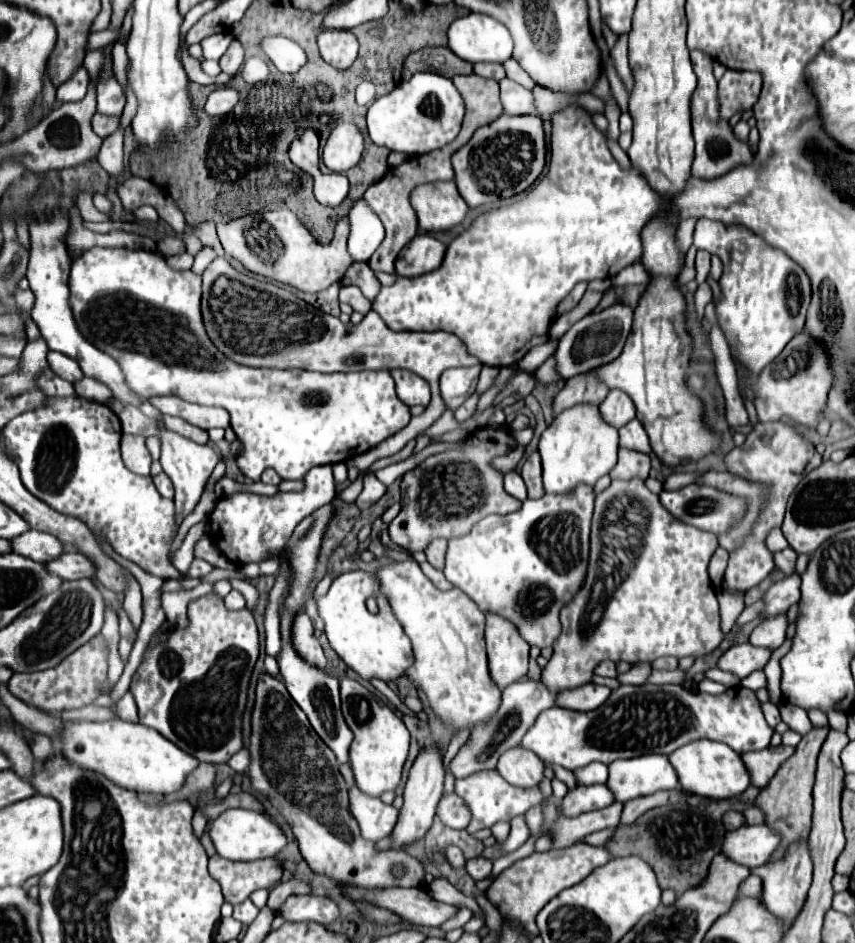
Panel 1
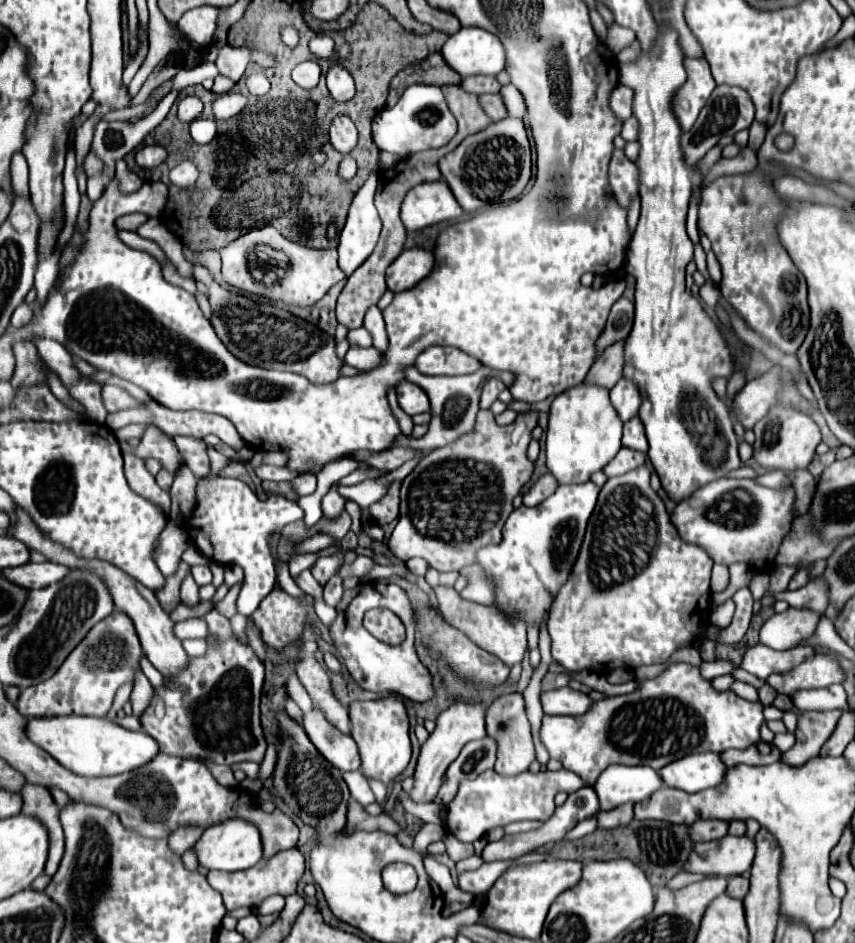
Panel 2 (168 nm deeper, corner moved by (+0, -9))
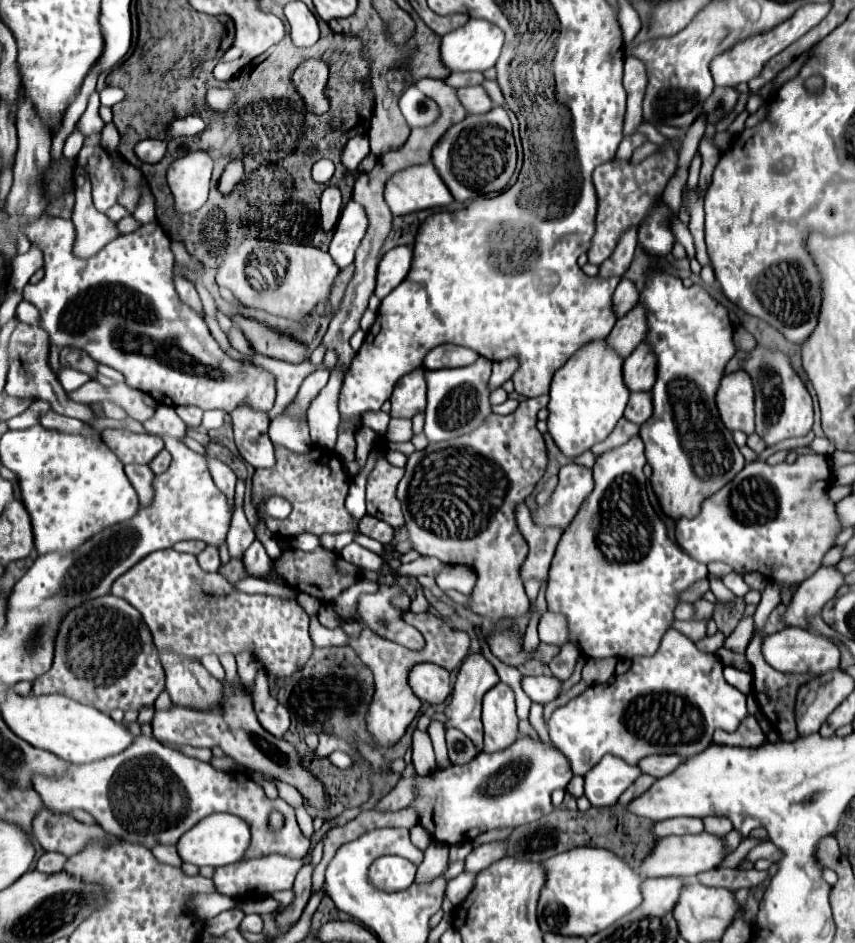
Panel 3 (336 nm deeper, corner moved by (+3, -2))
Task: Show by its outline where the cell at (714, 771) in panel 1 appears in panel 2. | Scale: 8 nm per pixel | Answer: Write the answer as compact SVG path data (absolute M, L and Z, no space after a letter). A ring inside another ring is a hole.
M702 752L702 754L688 754L686 758L674 760L658 772L664 778L666 786L692 794L706 788L722 786L726 778L726 770L728 768L720 760L720 754Z

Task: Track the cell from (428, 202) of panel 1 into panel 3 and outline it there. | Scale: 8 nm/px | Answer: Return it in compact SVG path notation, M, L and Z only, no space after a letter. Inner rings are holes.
M427 163L397 171L385 183L385 203L393 215L407 215L421 209L445 207L453 203L453 195L433 163Z

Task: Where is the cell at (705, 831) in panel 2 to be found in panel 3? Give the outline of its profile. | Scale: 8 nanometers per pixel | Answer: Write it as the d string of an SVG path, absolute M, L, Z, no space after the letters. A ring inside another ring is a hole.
M675 817L667 821L655 823L655 835L667 837L667 835L687 835L687 833L703 833L703 821L693 817Z

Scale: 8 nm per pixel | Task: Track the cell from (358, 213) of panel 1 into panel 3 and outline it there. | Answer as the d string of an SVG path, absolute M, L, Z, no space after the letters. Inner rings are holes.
M351 201L341 213L329 245L329 255L339 267L347 267L353 263L355 249L363 239L365 231L367 231L367 215L359 207L359 203Z

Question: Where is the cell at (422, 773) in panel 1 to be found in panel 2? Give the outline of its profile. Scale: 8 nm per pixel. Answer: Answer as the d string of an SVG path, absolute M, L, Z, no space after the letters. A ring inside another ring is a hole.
M452 704L450 708L446 708L436 720L436 730L422 744L422 752L418 756L418 766L414 772L414 788L408 792L410 800L412 802L434 802L450 762L454 762L454 758L458 758L462 746L470 740L480 740L484 736L486 736L484 706L480 706L480 704L476 704L476 706Z

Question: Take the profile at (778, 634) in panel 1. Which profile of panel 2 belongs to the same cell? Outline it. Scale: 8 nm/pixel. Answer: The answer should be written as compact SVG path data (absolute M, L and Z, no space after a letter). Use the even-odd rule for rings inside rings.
M788 608L782 614L770 616L760 628L760 644L772 650L788 650L798 646L800 638L814 634L820 616L808 608Z

